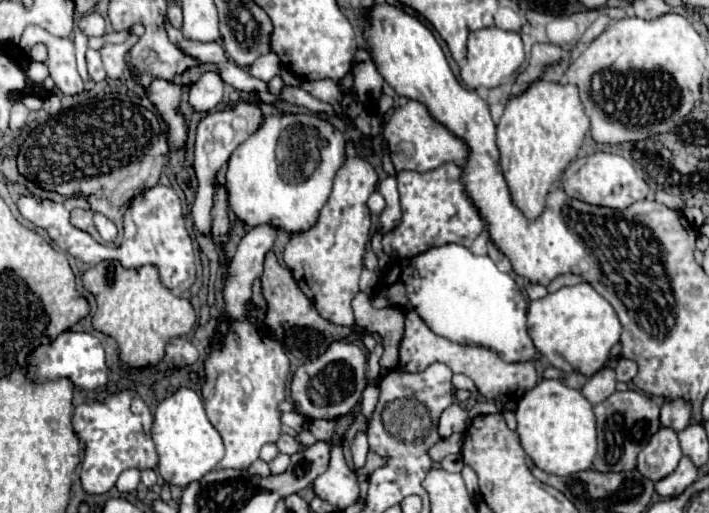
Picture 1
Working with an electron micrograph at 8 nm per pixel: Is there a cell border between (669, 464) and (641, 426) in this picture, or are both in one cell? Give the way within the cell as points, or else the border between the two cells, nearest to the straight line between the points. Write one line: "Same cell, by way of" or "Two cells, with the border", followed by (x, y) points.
Two cells, with the border (636, 469), (639, 452), (647, 446), (651, 436), (654, 436), (661, 426)

